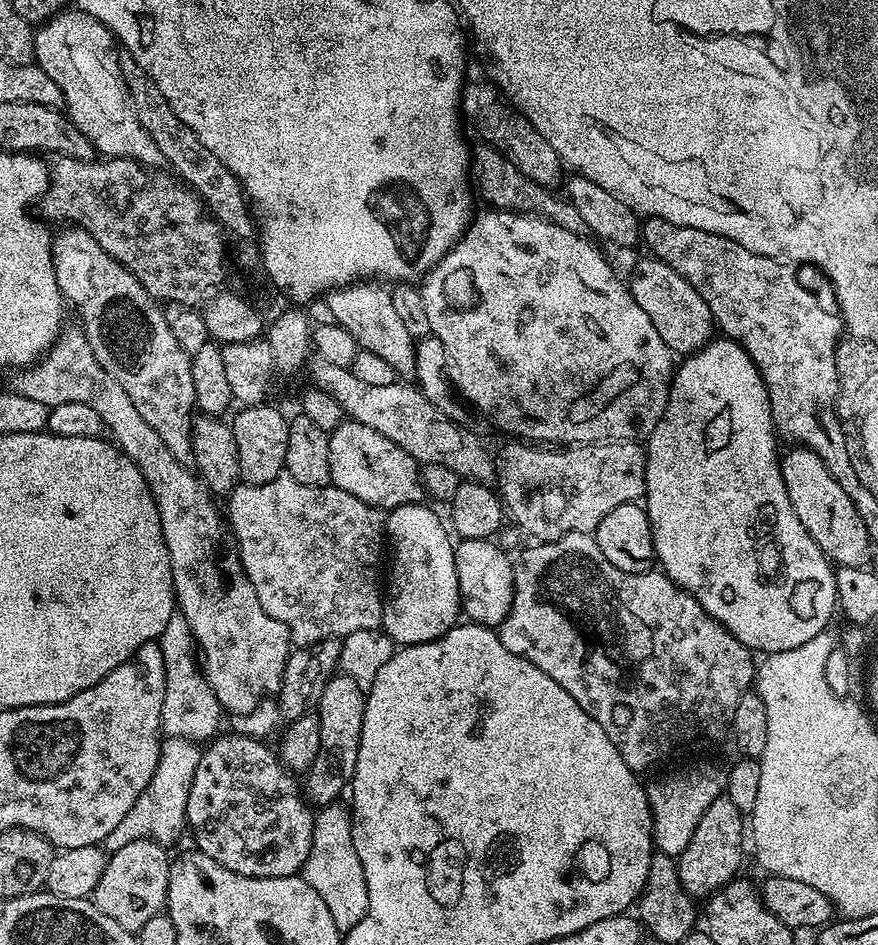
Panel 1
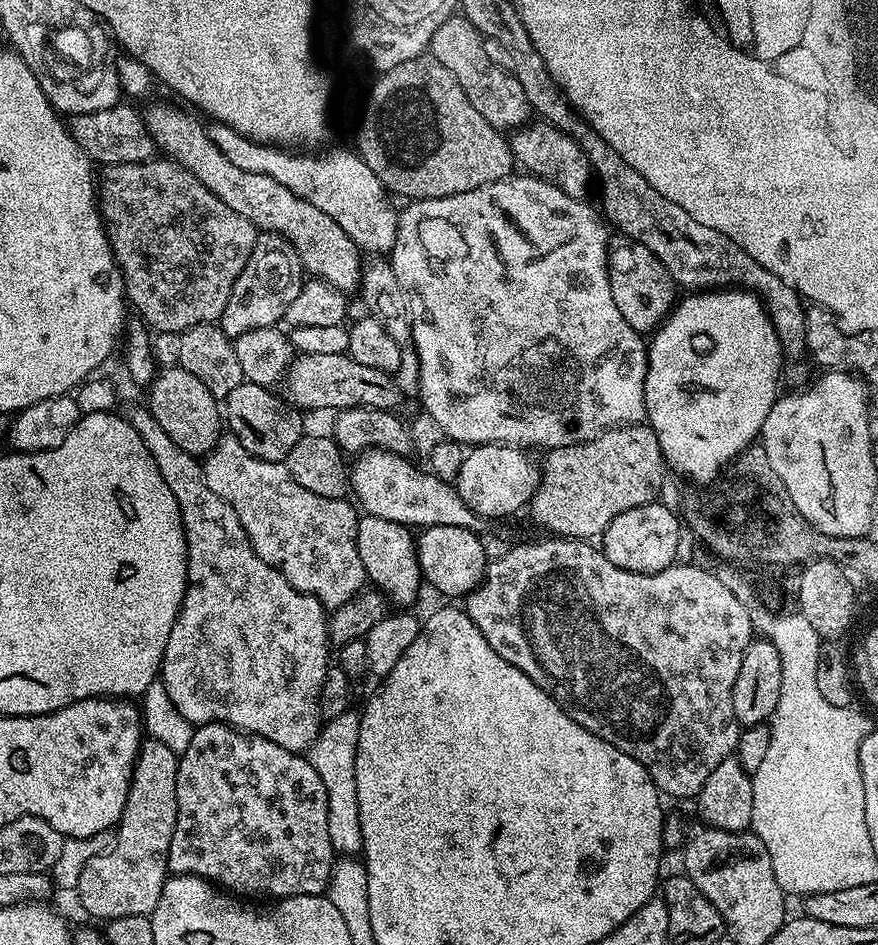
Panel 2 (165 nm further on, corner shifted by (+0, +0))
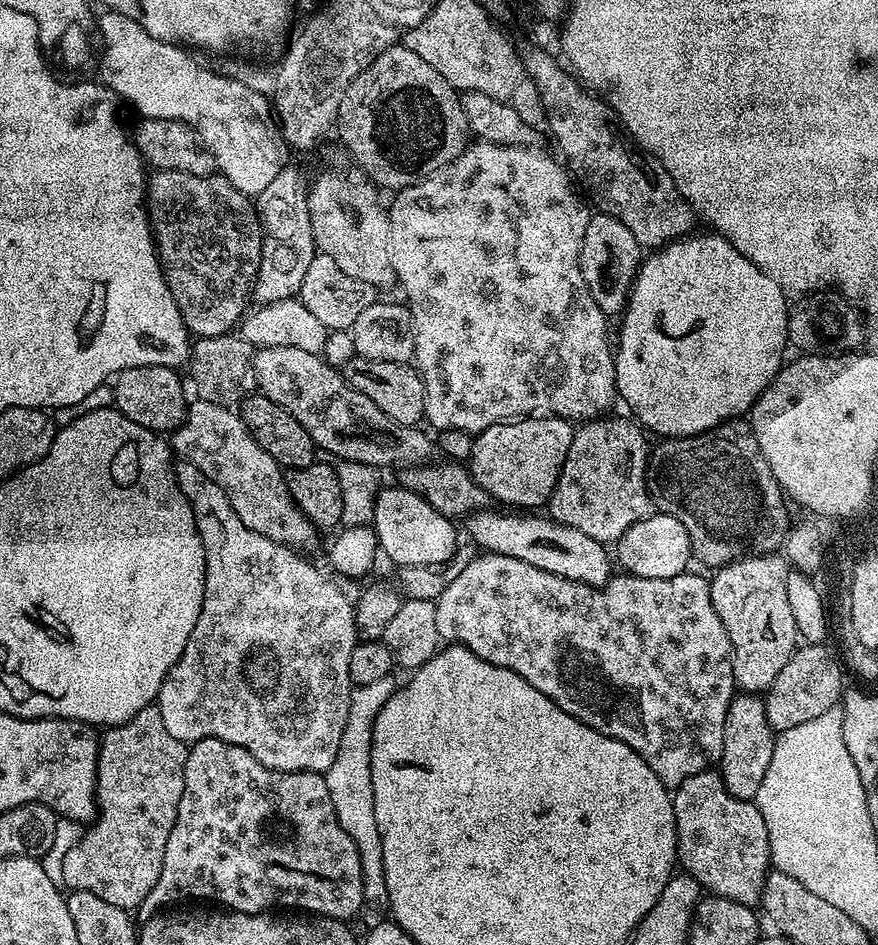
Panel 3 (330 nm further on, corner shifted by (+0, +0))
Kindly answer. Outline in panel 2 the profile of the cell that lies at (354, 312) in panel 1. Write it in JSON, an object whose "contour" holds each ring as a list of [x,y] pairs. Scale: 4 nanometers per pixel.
{"contour":[[[152,104],[143,109],[142,115],[152,140],[167,159],[190,170],[206,190],[218,194],[230,210],[245,216],[260,232],[274,232],[286,240],[300,257],[301,269],[309,277],[325,280],[331,288],[343,294],[355,293],[359,289],[362,253],[333,218],[274,178],[234,166],[234,162],[230,162],[212,141],[211,131],[203,128],[190,113],[172,104]]]}

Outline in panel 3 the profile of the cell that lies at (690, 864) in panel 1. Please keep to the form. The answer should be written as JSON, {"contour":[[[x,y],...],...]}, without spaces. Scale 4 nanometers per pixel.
{"contour":[[[736,694],[728,707],[718,771],[724,779],[726,790],[730,790],[734,798],[755,801],[758,786],[762,786],[762,778],[766,778],[766,770],[770,770],[770,762],[774,758],[777,733],[767,721],[764,703],[756,694]]]}

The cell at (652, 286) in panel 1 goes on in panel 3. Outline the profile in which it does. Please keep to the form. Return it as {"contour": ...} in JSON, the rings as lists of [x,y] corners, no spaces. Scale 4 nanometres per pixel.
{"contour":[[[597,211],[589,215],[586,238],[582,238],[580,269],[582,278],[590,290],[590,298],[598,302],[605,317],[619,317],[628,306],[628,296],[632,293],[632,283],[636,281],[636,271],[640,268],[642,249],[640,243],[618,222],[618,218]]]}

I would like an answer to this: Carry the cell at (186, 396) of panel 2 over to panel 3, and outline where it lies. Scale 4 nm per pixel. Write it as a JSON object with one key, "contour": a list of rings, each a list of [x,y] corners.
{"contour":[[[134,366],[117,372],[111,385],[114,406],[130,422],[146,426],[151,432],[171,434],[188,419],[189,397],[184,397],[181,373],[166,366]]]}

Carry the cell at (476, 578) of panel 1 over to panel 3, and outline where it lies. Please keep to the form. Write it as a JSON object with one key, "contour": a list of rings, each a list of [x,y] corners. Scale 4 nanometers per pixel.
{"contour":[[[384,486],[376,493],[374,518],[370,527],[376,533],[379,551],[383,555],[385,552],[396,566],[446,562],[458,547],[456,528],[452,524],[455,523],[449,517],[438,514],[430,502],[410,490],[399,486]]]}

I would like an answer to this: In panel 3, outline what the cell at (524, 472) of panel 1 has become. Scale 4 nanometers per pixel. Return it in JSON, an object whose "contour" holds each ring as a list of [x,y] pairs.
{"contour":[[[608,419],[589,420],[573,431],[570,450],[548,499],[546,512],[558,523],[574,526],[574,530],[590,534],[598,543],[612,546],[634,522],[653,515],[654,505],[648,493],[650,444],[644,441],[641,425],[631,419]]]}

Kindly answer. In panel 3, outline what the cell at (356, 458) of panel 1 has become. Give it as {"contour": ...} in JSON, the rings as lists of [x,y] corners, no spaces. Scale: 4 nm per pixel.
{"contour":[[[481,510],[467,517],[468,532],[473,540],[471,543],[482,547],[479,549],[487,553],[497,552],[503,556],[518,558],[518,562],[538,566],[538,570],[546,570],[555,576],[588,584],[591,588],[602,588],[612,579],[613,557],[609,549],[594,538],[590,538],[590,534],[582,534],[582,530],[574,530],[574,526],[560,524],[544,514],[513,514],[508,510],[492,511]]]}

